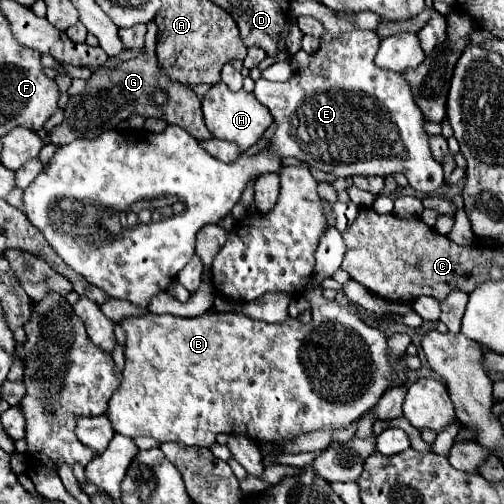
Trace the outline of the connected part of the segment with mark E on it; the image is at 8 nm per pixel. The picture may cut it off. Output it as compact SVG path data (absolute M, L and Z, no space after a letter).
M355 30L345 38L333 42L329 34L323 34L319 50L313 54L307 70L295 72L287 82L269 82L259 78L255 82L255 98L269 108L277 130L271 138L271 150L283 156L295 156L309 166L323 172L331 172L337 178L351 176L391 176L405 174L409 186L417 192L435 192L443 186L443 168L433 160L429 150L429 134L423 130L425 118L415 106L409 86L401 74L389 74L389 70L377 70L373 58L381 38L375 30Z

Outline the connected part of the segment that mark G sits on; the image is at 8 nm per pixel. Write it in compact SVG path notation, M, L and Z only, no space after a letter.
M149 22L145 54L133 60L125 60L117 64L113 70L105 70L105 68L95 70L87 80L85 92L79 96L71 96L67 106L63 108L65 120L49 132L51 144L63 146L77 138L87 138L87 140L97 138L103 132L115 130L121 120L127 120L133 114L141 114L143 118L163 118L167 124L181 126L197 140L209 140L211 134L205 128L199 98L189 86L171 82L165 70L157 64L155 44L157 44L157 24Z

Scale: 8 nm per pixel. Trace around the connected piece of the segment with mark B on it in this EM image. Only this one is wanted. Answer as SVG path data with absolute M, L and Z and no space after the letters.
M311 280L307 290L305 290L305 298L311 302L313 306L313 320L309 324L303 324L295 318L289 318L281 324L269 324L269 322L257 322L233 312L207 312L203 316L195 316L195 318L177 318L171 314L159 316L159 314L143 314L143 316L129 316L123 318L119 322L119 326L125 330L127 334L127 350L125 350L125 368L123 368L123 380L117 388L117 392L113 394L113 398L109 400L109 410L111 410L111 424L115 428L115 432L125 434L125 436L151 436L155 438L159 444L163 442L177 442L177 444L185 444L185 446L203 446L209 448L215 442L215 436L219 432L225 434L245 434L249 436L253 442L259 442L263 446L279 446L283 442L289 442L289 438L297 438L301 434L309 434L309 432L317 432L317 430L339 430L339 428L347 428L353 420L357 420L359 416L363 416L369 408L373 408L379 398L383 396L383 392L389 388L391 384L391 376L393 370L397 370L401 374L401 378L405 380L405 362L399 360L397 368L391 366L389 356L387 356L387 338L377 330L367 326L365 322L361 322L355 314L351 314L347 308L343 308L337 302L325 300L321 286Z

